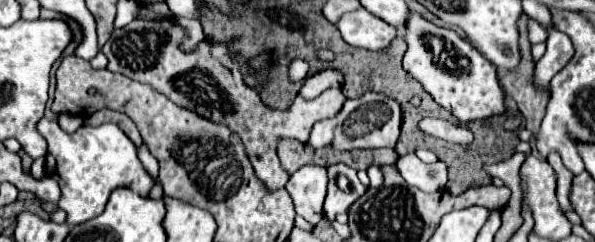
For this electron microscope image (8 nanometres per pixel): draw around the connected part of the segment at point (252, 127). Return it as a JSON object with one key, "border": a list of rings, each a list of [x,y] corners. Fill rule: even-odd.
{"border":[[[135,19],[127,27],[115,29],[101,51],[109,59],[109,71],[147,83],[169,97],[175,105],[181,105],[209,121],[213,119],[213,123],[225,125],[237,133],[245,145],[245,153],[251,159],[255,175],[269,191],[281,189],[289,175],[279,165],[279,139],[296,134],[297,140],[306,143],[313,123],[337,115],[347,97],[341,89],[327,89],[317,99],[305,101],[297,97],[288,110],[273,111],[263,105],[257,87],[249,87],[245,83],[241,71],[245,61],[241,61],[241,57],[235,59],[229,53],[229,45],[209,45],[209,41],[203,39],[203,45],[193,49],[193,53],[185,53],[181,49],[181,37],[185,37],[185,33],[181,33],[181,29],[173,29],[169,21]]]}

